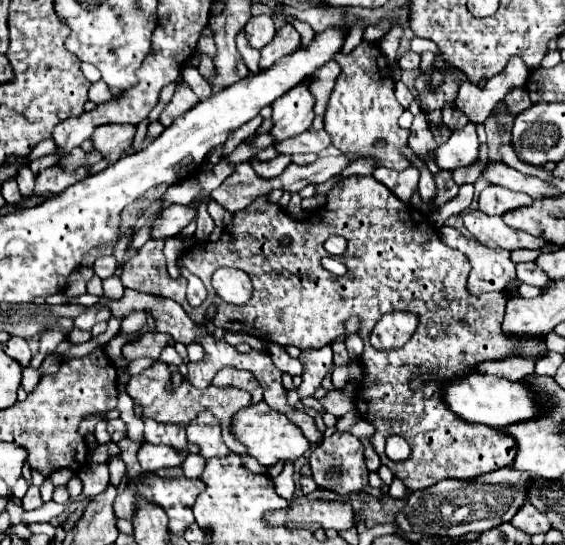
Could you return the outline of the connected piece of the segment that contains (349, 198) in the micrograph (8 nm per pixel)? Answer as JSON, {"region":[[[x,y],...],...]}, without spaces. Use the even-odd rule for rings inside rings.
{"region":[[[353,175],[347,179],[341,179],[335,183],[335,187],[327,193],[327,203],[319,207],[309,219],[303,221],[293,221],[279,205],[271,205],[267,197],[255,199],[251,207],[235,213],[233,223],[223,231],[221,239],[217,243],[203,243],[199,249],[199,243],[187,247],[179,255],[179,265],[185,265],[189,273],[197,275],[205,287],[207,287],[207,301],[199,307],[191,307],[185,299],[185,285],[187,279],[171,279],[165,269],[165,255],[163,255],[163,241],[147,241],[141,249],[139,255],[133,257],[123,265],[123,285],[127,289],[135,289],[141,293],[157,293],[169,299],[175,299],[191,319],[197,323],[207,323],[205,321],[205,311],[211,301],[217,301],[217,317],[215,325],[227,331],[245,331],[249,335],[255,335],[263,341],[273,341],[279,345],[295,345],[299,349],[321,349],[323,345],[333,343],[337,337],[343,335],[345,321],[353,315],[361,319],[361,329],[359,335],[365,343],[365,351],[361,355],[361,367],[363,367],[363,379],[359,385],[357,395],[353,397],[355,409],[361,419],[369,421],[375,427],[375,433],[371,437],[371,445],[375,453],[381,457],[381,463],[387,465],[397,479],[403,481],[407,491],[421,491],[427,489],[443,479],[473,479],[483,473],[495,471],[499,467],[507,467],[513,463],[515,453],[517,453],[517,441],[507,435],[501,429],[493,427],[483,427],[483,425],[469,425],[467,421],[459,419],[453,411],[443,401],[443,385],[453,379],[467,377],[469,373],[475,373],[475,367],[485,363],[485,361],[497,361],[497,359],[507,359],[511,355],[519,357],[533,357],[539,359],[547,353],[545,347],[545,337],[517,337],[503,333],[501,323],[505,317],[505,303],[509,297],[517,293],[489,293],[489,295],[471,295],[465,287],[467,283],[467,271],[469,263],[467,257],[455,251],[445,251],[443,243],[439,241],[439,235],[435,229],[427,225],[427,215],[421,213],[419,209],[411,209],[405,203],[399,203],[383,183],[379,183],[375,177],[361,177]],[[281,235],[291,235],[291,245],[281,247],[279,237]],[[331,235],[343,235],[349,241],[349,247],[345,255],[339,255],[339,259],[345,267],[347,273],[337,277],[323,269],[321,259],[329,257],[329,253],[323,249],[323,243]],[[219,267],[239,267],[243,269],[251,281],[253,281],[253,295],[245,305],[231,305],[225,303],[217,293],[213,293],[211,287],[211,275]],[[391,311],[413,311],[419,315],[419,327],[415,335],[411,337],[409,343],[404,348],[389,351],[378,351],[369,345],[369,333],[371,327],[379,321],[381,315],[391,313]],[[421,377],[423,387],[419,391],[411,391],[409,381]],[[391,435],[401,435],[407,439],[411,445],[411,455],[407,461],[391,461],[385,455],[385,441]]]}

